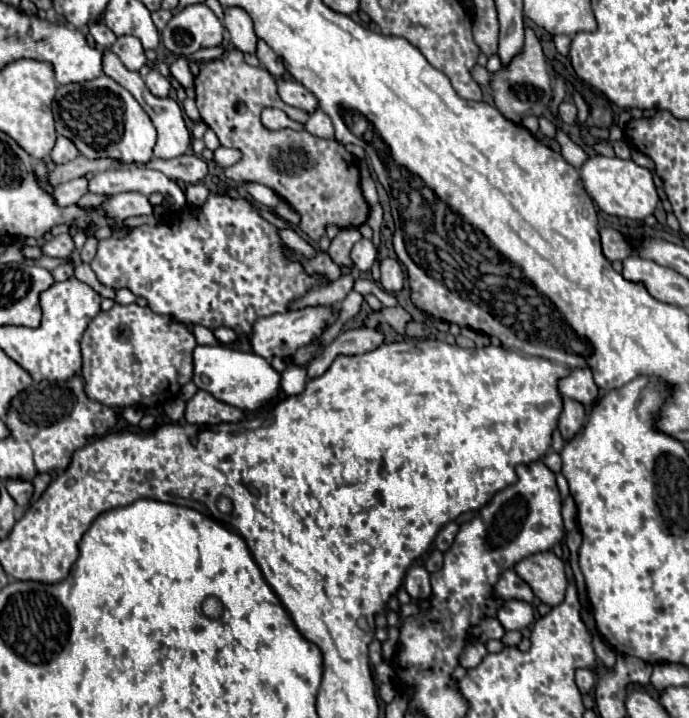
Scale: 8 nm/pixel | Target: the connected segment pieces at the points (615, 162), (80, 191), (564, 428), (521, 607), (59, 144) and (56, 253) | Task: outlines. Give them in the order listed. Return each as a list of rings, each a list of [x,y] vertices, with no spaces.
[[[592,156],[580,168],[580,178],[584,184],[586,194],[598,204],[598,208],[610,216],[630,218],[630,220],[644,220],[656,208],[658,194],[652,180],[652,172],[646,168],[636,166],[632,160],[620,158],[606,158],[606,156]]]
[[[76,178],[70,182],[64,182],[52,190],[56,206],[74,206],[84,194],[88,192],[88,180],[86,178]]]
[[[564,398],[564,410],[560,414],[560,422],[558,422],[558,430],[562,434],[562,438],[568,442],[570,438],[574,438],[578,434],[578,430],[582,430],[586,420],[586,408],[570,398]]]
[[[510,600],[496,610],[496,618],[504,626],[504,630],[522,630],[530,626],[530,622],[534,622],[534,610],[532,610],[532,618],[530,618],[530,610],[532,610],[530,604],[520,600]]]
[[[58,136],[58,140],[56,140],[56,144],[54,144],[54,148],[52,148],[52,152],[50,152],[50,160],[54,162],[54,164],[64,164],[64,162],[70,162],[70,160],[74,160],[78,156],[78,150],[76,150],[76,146],[68,140],[68,138],[64,138],[64,136]]]
[[[70,234],[52,236],[44,242],[44,246],[40,250],[44,256],[50,256],[50,258],[68,258],[74,252],[74,240]]]

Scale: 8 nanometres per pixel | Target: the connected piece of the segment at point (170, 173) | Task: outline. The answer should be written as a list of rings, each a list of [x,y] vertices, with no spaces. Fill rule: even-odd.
[[[184,154],[172,160],[160,160],[152,158],[146,168],[154,168],[164,172],[168,178],[174,178],[184,184],[198,184],[208,176],[208,166],[200,156],[194,154]]]

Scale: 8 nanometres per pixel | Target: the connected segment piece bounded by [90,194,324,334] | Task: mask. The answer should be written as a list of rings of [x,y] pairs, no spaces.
[[[212,194],[200,210],[184,208],[178,222],[160,226],[144,224],[132,228],[124,238],[100,240],[90,268],[100,284],[112,290],[128,288],[134,296],[144,298],[156,314],[174,316],[184,324],[202,324],[210,330],[226,326],[236,334],[250,334],[258,318],[286,312],[288,302],[304,296],[314,282],[324,282],[320,276],[308,276],[298,262],[282,254],[282,240],[276,234],[276,226],[266,222],[250,202],[232,200],[222,194]]]

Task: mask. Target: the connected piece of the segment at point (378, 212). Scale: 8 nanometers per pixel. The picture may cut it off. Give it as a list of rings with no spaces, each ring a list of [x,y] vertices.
[[[372,206],[372,208],[370,208],[368,224],[372,226],[373,230],[372,242],[374,242],[374,245],[378,248],[381,242],[380,224],[382,224],[382,206]]]

